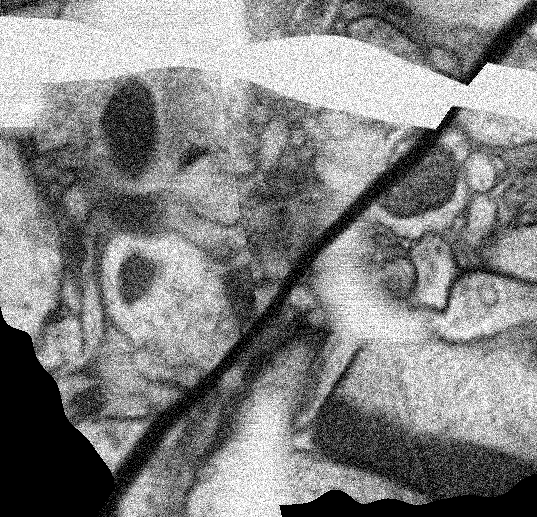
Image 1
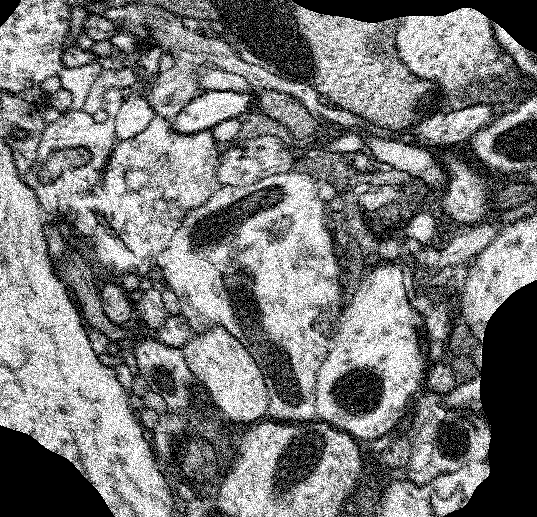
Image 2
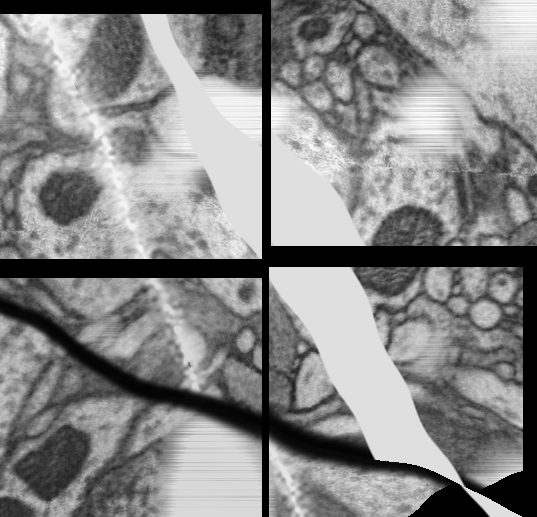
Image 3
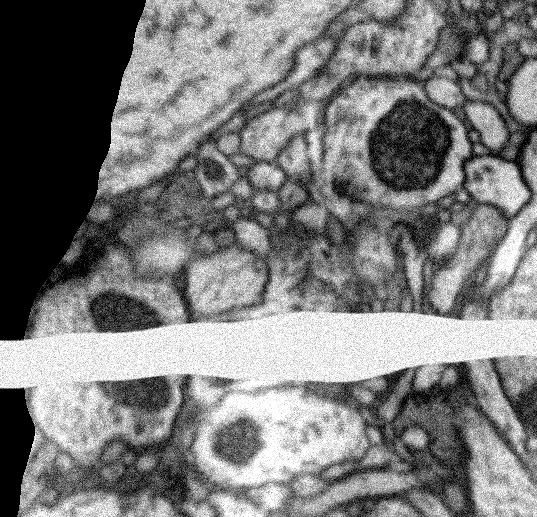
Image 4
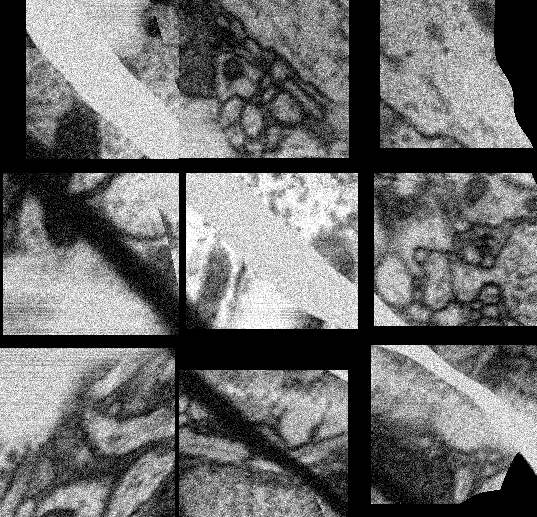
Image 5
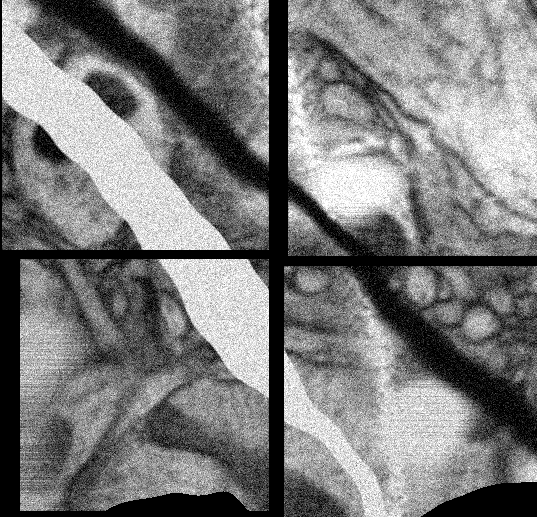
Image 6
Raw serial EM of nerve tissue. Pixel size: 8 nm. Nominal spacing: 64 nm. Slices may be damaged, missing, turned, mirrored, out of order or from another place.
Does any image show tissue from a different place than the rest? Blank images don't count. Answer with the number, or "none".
none

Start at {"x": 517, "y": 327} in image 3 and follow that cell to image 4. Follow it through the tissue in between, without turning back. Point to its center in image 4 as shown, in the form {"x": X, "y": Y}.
{"x": 514, "y": 7}

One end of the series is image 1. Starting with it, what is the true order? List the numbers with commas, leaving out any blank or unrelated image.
1, 4, 6, 3, 5, 2

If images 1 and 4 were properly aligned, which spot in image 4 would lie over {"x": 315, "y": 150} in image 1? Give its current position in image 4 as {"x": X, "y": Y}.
{"x": 280, "y": 212}

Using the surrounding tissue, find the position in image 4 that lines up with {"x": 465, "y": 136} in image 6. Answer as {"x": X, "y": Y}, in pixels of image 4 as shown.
{"x": 320, "y": 7}

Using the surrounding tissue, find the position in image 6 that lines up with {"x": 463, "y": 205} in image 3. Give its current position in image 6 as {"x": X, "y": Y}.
{"x": 414, "y": 216}

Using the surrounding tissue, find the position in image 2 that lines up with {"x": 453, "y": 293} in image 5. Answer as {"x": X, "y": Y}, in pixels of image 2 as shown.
{"x": 99, "y": 73}

